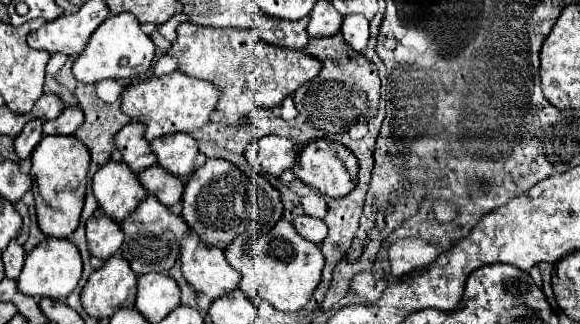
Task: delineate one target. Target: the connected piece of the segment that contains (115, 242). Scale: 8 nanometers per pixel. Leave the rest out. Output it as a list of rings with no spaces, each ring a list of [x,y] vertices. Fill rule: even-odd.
[[[94,214],[86,222],[86,238],[88,238],[90,254],[100,260],[108,260],[122,246],[124,234],[118,222],[114,222],[114,218],[110,220],[104,214]]]

